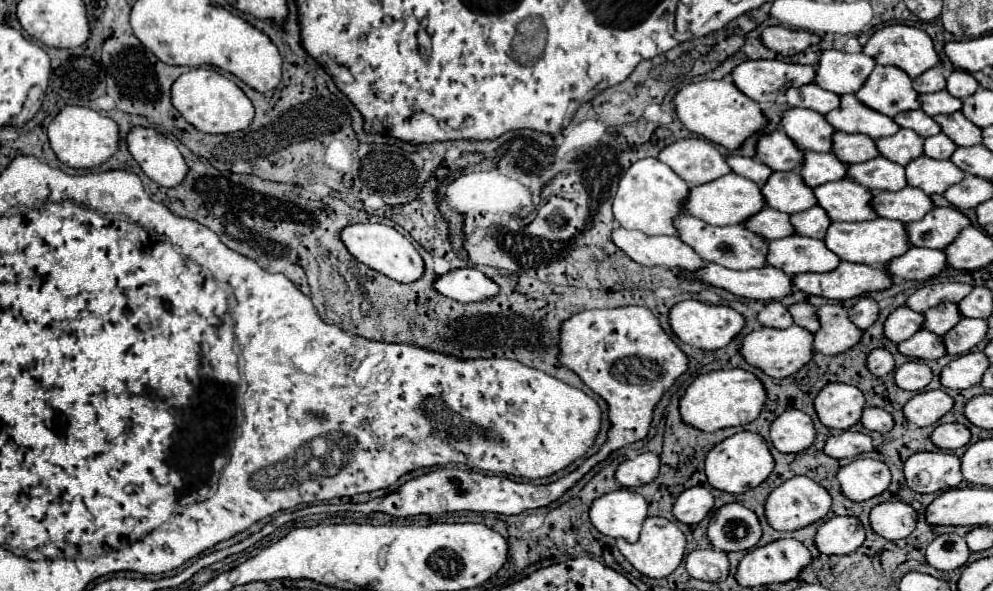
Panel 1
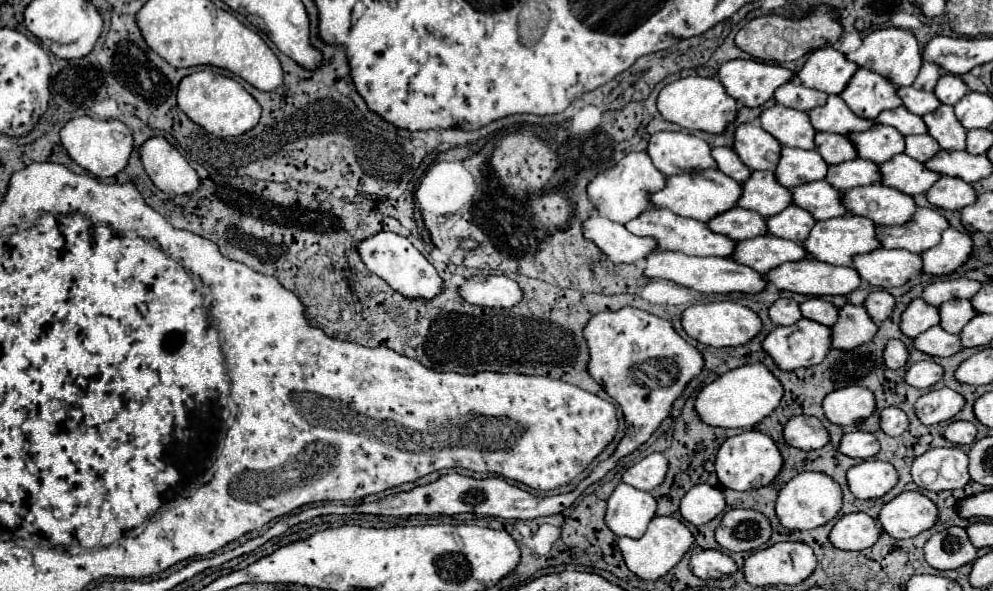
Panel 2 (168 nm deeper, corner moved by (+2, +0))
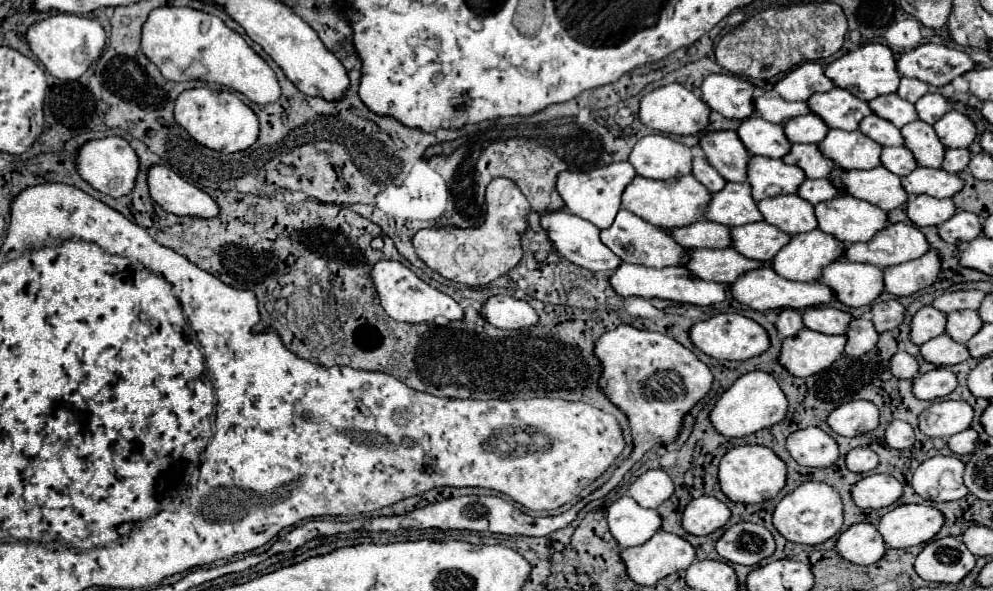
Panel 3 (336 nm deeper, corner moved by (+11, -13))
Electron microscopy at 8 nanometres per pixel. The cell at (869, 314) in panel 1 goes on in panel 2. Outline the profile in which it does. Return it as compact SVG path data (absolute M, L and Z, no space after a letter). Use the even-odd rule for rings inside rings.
M876 290L876 292L868 294L868 298L864 302L864 308L866 308L866 312L870 314L870 318L874 322L882 322L882 320L886 320L892 314L894 304L896 304L894 296L890 296L884 290Z

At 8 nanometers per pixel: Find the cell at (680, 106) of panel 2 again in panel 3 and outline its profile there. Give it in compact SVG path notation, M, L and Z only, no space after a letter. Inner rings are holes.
M679 83L657 87L649 91L639 103L639 121L659 133L673 133L673 135L701 133L709 125L709 113L711 109L703 103L703 99Z

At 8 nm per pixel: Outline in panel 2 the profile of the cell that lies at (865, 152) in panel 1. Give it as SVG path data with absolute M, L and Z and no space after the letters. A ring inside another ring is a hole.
M818 132L814 142L816 142L816 150L820 152L820 156L832 166L858 158L858 152L856 152L856 148L848 136Z

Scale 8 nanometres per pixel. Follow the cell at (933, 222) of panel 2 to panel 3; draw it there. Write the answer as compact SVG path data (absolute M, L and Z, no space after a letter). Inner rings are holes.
M887 225L867 243L851 243L843 257L851 263L871 263L875 267L893 267L919 259L929 251L929 243L915 225Z

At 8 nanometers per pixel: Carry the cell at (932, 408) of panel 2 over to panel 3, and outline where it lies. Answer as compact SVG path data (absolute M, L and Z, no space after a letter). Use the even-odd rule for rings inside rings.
M935 401L919 415L919 429L929 437L951 437L971 427L973 407L967 401Z

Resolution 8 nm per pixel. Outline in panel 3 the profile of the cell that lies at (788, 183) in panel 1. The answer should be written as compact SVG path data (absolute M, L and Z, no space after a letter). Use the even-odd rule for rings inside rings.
M727 183L719 193L713 193L703 209L703 217L727 227L763 219L751 197L749 183Z

